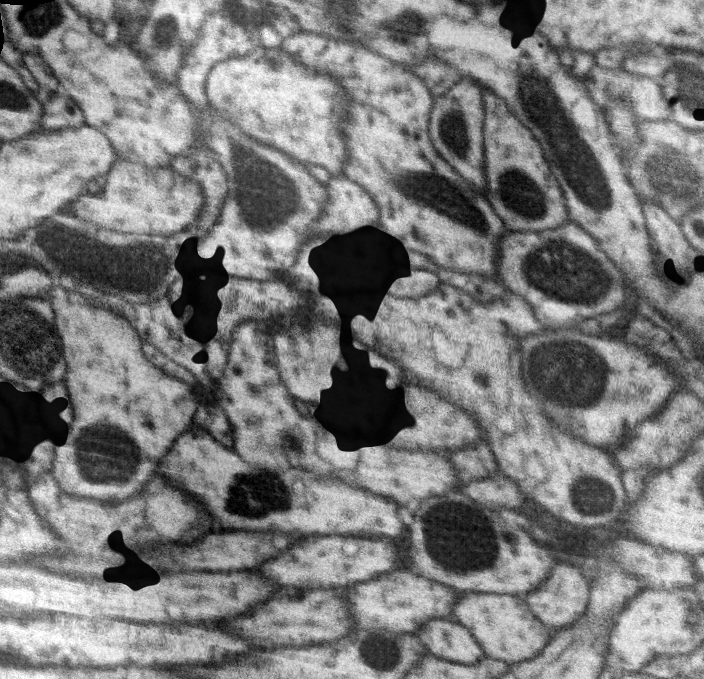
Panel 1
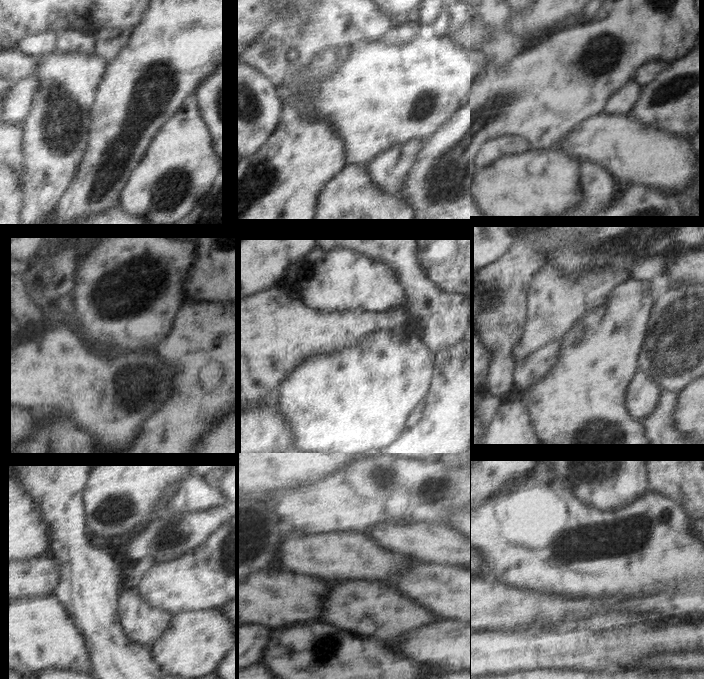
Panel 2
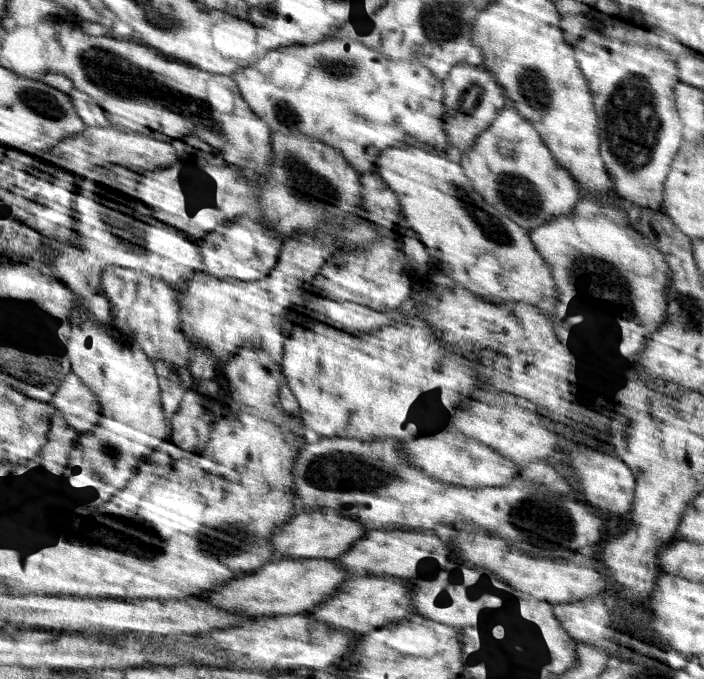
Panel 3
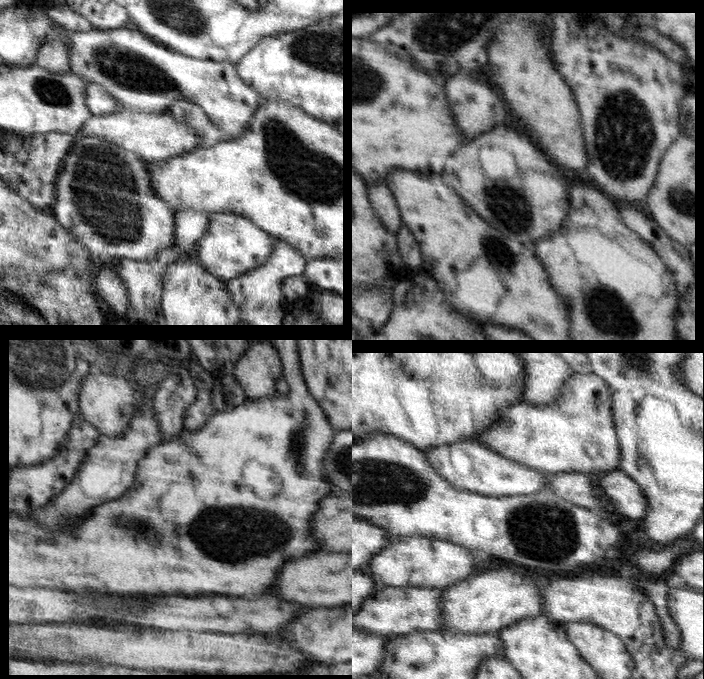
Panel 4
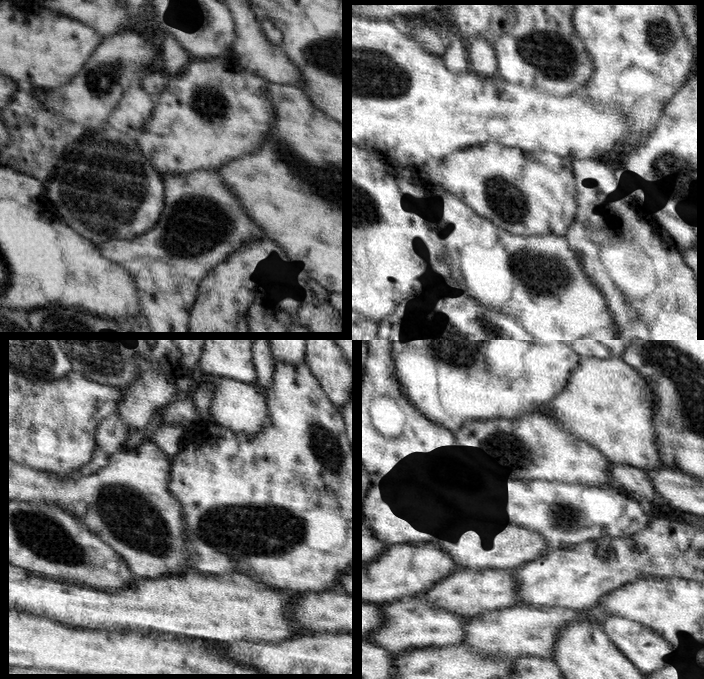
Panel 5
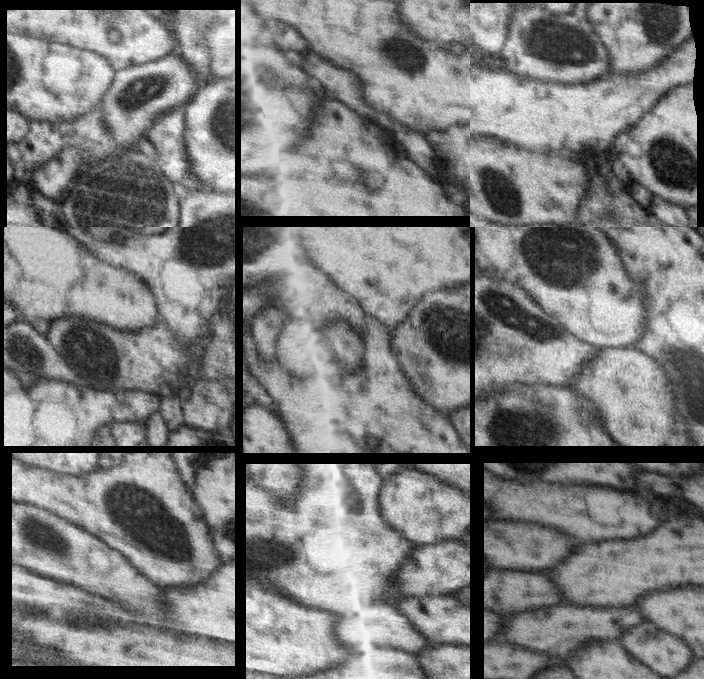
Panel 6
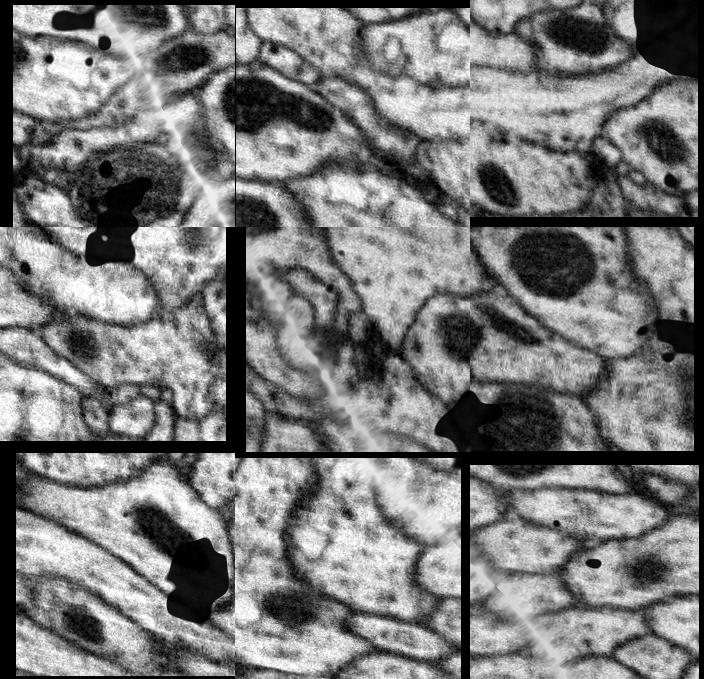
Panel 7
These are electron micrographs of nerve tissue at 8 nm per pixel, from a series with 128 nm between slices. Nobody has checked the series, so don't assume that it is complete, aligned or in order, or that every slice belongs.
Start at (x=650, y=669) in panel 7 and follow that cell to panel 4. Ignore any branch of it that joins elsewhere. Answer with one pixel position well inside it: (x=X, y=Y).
(x=604, y=651)

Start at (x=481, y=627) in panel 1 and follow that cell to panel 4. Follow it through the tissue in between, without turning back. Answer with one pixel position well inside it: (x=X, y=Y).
(x=538, y=648)

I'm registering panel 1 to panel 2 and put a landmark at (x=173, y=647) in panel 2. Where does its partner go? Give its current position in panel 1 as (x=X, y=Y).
(x=538, y=634)

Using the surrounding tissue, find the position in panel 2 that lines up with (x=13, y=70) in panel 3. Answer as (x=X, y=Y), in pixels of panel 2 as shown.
(x=684, y=59)

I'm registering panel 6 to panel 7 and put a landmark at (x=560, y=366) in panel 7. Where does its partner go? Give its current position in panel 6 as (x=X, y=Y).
(x=579, y=359)

